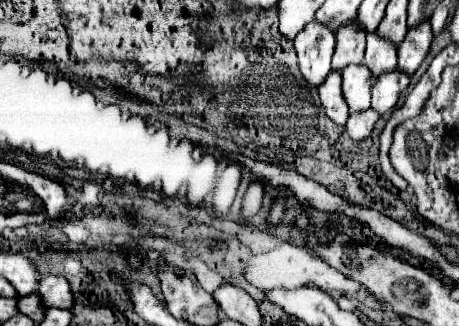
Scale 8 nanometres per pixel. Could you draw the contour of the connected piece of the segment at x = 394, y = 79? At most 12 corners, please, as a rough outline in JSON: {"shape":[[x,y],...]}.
{"shape":[[398,67],[372,87],[372,107],[380,115],[408,89],[410,75]]}

